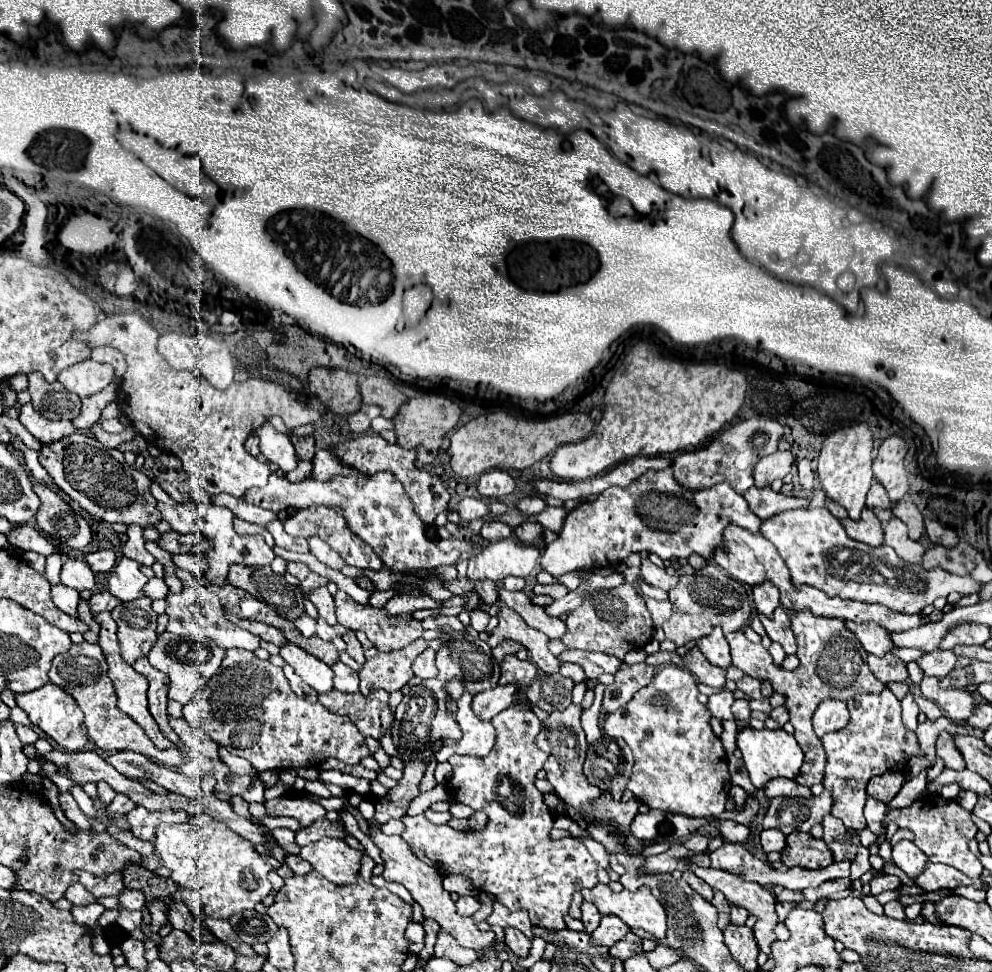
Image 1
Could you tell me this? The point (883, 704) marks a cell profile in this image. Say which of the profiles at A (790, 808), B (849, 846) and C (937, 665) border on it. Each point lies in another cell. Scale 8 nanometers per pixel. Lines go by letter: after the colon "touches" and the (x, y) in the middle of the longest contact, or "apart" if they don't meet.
A: touches (832, 796)
B: touches (842, 823)
C: apart

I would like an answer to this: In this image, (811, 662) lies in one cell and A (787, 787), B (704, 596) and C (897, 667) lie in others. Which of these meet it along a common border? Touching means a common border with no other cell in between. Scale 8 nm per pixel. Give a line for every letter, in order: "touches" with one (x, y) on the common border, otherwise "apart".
A: touches (800, 783)
B: touches (734, 631)
C: touches (873, 673)

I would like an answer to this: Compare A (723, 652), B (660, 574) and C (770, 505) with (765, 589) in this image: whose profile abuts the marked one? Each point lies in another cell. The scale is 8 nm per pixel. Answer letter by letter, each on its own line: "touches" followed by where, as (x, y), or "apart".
A: apart
B: apart
C: apart

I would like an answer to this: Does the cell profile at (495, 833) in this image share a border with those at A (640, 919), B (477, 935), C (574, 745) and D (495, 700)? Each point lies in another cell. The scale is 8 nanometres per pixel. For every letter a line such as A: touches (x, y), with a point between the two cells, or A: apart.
A: touches (589, 888)
B: touches (490, 894)
C: touches (536, 737)
D: touches (503, 710)

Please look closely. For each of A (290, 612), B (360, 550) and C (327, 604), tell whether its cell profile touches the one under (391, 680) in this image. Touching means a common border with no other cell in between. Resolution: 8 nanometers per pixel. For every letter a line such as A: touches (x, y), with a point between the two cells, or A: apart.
A: apart
B: apart
C: apart

